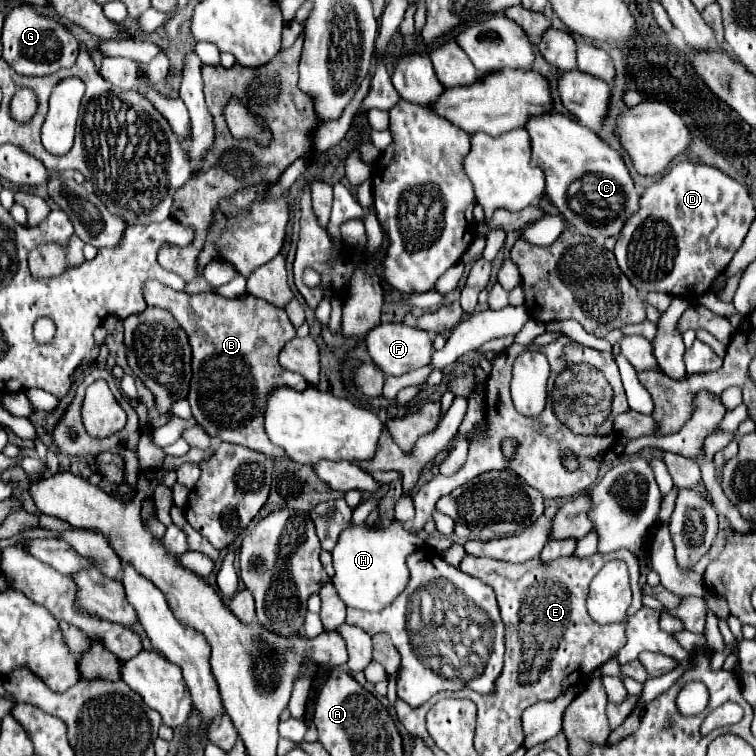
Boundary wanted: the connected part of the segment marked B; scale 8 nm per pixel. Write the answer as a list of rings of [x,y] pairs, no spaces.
[[[148,280],[148,284],[144,284],[144,300],[150,306],[160,306],[170,310],[190,338],[192,382],[190,382],[188,402],[192,406],[196,422],[204,428],[204,432],[216,442],[220,440],[220,442],[240,444],[272,458],[284,458],[286,456],[284,450],[276,448],[276,444],[272,444],[264,432],[264,404],[268,400],[268,392],[272,392],[272,388],[278,386],[288,386],[300,392],[308,388],[308,382],[300,374],[292,374],[278,364],[280,348],[296,336],[296,328],[290,324],[286,312],[252,294],[242,294],[238,298],[224,298],[218,294],[204,294],[204,292],[186,294],[186,292],[176,292],[156,280]]]

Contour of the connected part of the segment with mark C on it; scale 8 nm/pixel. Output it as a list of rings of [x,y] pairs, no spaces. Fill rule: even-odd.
[[[560,112],[536,116],[536,118],[528,120],[526,130],[532,140],[532,164],[542,168],[542,172],[546,176],[546,196],[552,200],[552,204],[564,216],[568,226],[572,226],[582,236],[590,236],[590,238],[618,236],[622,230],[622,224],[628,220],[628,216],[632,216],[640,208],[640,202],[638,202],[640,196],[634,188],[634,180],[632,180],[630,170],[624,164],[622,156],[614,148],[610,148],[590,128],[582,126],[578,120],[568,118]]]

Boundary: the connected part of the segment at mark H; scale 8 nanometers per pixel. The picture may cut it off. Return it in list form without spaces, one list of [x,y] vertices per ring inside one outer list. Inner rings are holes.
[[[392,522],[390,528],[382,530],[368,526],[346,528],[340,534],[336,548],[332,550],[334,570],[336,570],[332,584],[336,586],[340,600],[344,600],[348,608],[356,610],[368,610],[368,612],[384,610],[406,588],[408,584],[406,558],[420,546],[424,546],[424,540],[404,530],[398,522]]]

